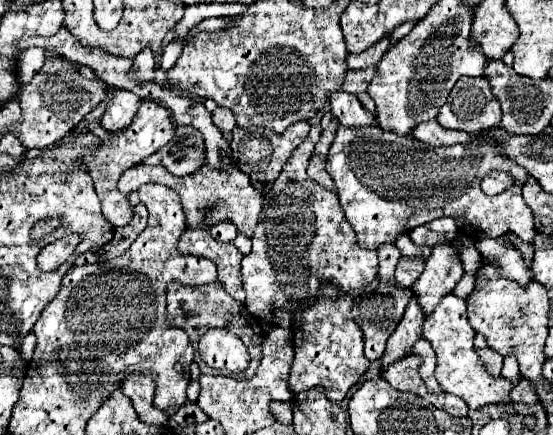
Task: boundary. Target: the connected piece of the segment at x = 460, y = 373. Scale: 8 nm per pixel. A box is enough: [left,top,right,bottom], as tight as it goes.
[423,294,515,410]

